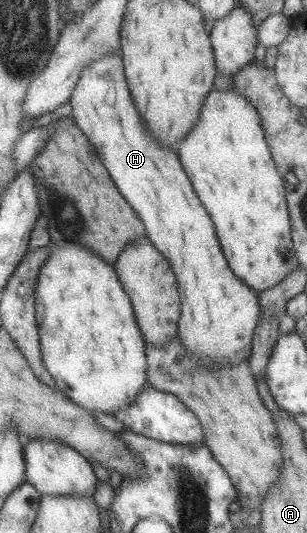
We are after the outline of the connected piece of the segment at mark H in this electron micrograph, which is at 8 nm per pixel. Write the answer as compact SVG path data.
M120 52L107 53L106 56L89 62L81 70L68 102L74 123L83 131L95 149L122 198L127 200L129 207L145 224L145 235L151 241L151 245L169 262L177 281L180 316L176 336L183 349L195 355L199 361L205 361L209 365L219 365L219 367L221 365L229 367L249 360L253 331L260 315L257 292L250 289L229 269L213 223L198 200L189 177L177 158L177 153L171 147L157 143L145 131L143 119L139 117L129 94Z

